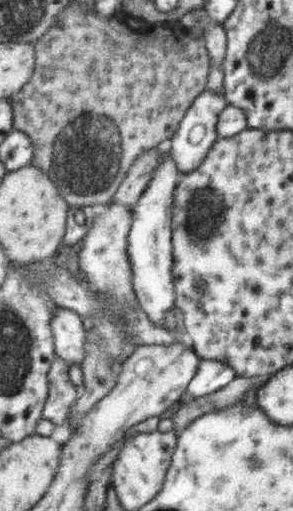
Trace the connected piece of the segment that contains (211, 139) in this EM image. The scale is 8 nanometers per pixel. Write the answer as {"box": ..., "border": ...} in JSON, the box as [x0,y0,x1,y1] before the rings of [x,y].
{"box":[169,90,228,174],"border":[[[208,90],[201,94],[188,109],[188,113],[182,119],[179,129],[169,142],[172,155],[175,155],[176,158],[177,167],[183,174],[196,170],[208,157],[212,147],[216,145],[220,138],[217,131],[220,115],[228,104],[228,100],[223,93]]]}

